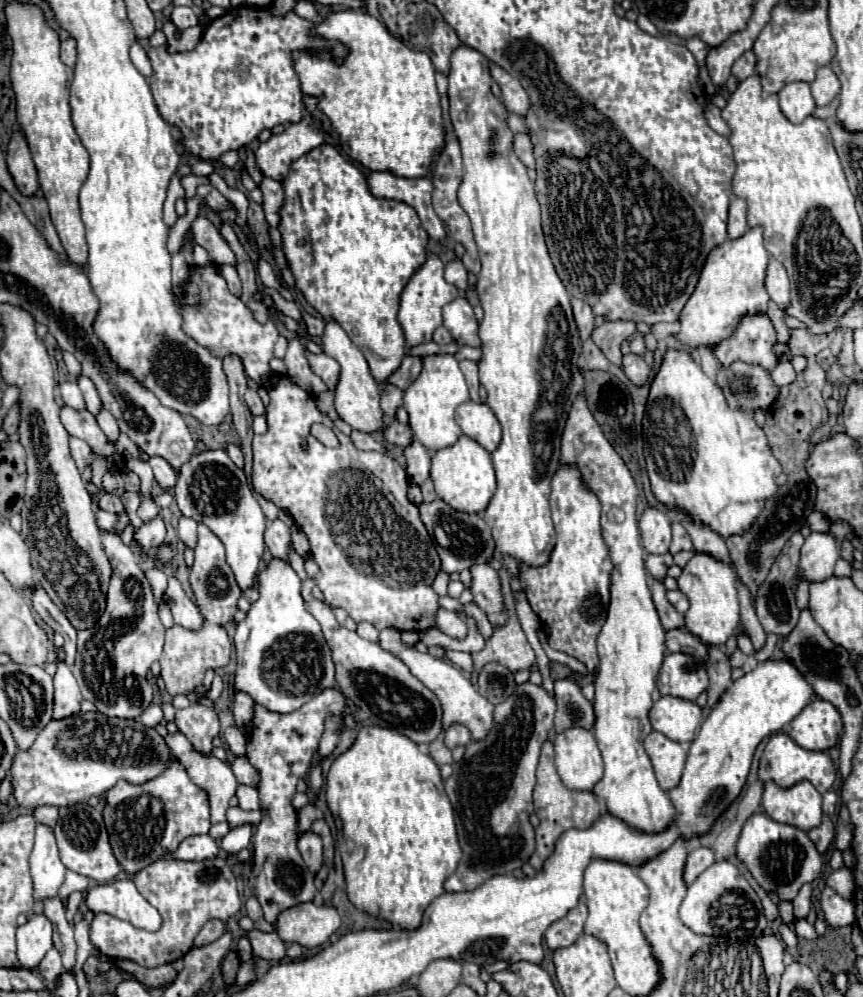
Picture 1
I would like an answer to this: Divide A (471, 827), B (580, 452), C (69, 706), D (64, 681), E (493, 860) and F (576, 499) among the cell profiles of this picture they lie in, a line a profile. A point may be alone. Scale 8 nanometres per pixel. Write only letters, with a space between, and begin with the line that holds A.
A E
B
C D
F

